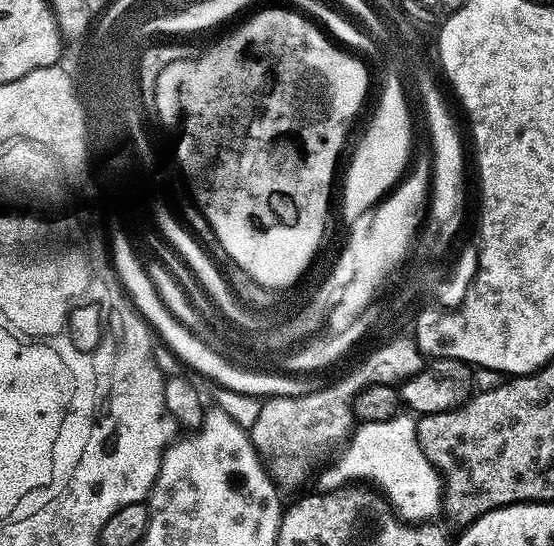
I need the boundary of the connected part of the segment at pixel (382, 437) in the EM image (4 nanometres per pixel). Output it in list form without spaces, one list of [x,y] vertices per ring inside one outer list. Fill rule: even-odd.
[[[399,414],[385,424],[359,423],[340,454],[346,458],[340,464],[342,473],[348,475],[352,482],[360,476],[371,476],[381,495],[387,498],[398,496],[396,511],[403,520],[426,522],[431,519],[430,512],[439,511],[440,476],[431,469],[428,458],[420,450],[418,425],[413,415]]]

